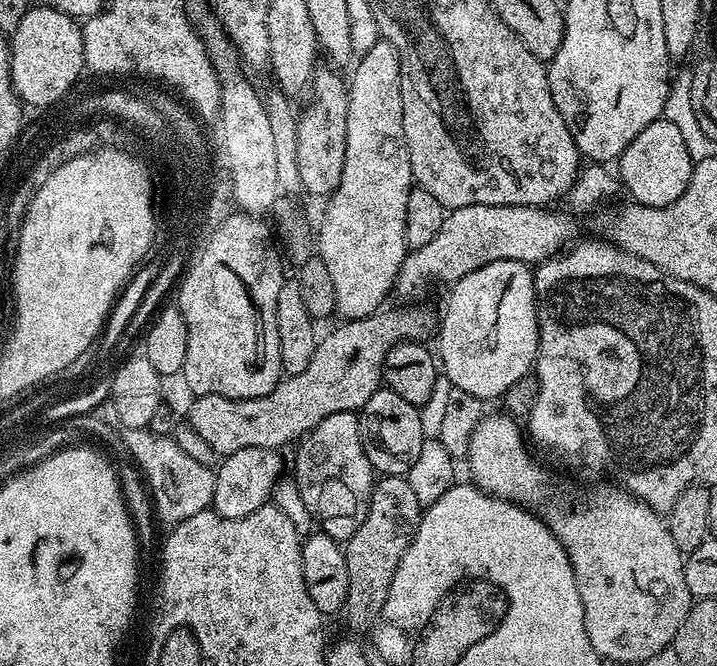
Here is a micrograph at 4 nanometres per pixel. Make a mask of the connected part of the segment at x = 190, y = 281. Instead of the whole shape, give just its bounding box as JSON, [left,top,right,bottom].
[178,215,286,400]

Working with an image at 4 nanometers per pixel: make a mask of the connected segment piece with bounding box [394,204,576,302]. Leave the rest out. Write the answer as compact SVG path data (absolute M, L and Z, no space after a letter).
M523 204L522 206L462 206L451 209L445 215L438 234L426 246L409 251L404 257L400 273L396 279L395 295L400 295L404 302L414 302L424 292L424 280L437 280L440 284L451 286L456 281L466 278L474 270L486 266L490 262L502 262L503 260L517 260L529 266L535 266L541 260L555 256L565 246L573 243L572 235L576 232L576 224L573 217L567 211L548 212L547 207Z

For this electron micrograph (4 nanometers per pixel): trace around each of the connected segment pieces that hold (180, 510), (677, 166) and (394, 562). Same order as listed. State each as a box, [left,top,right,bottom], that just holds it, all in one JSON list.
[[119,428,215,526],[618,118,692,208],[342,475,421,633]]

